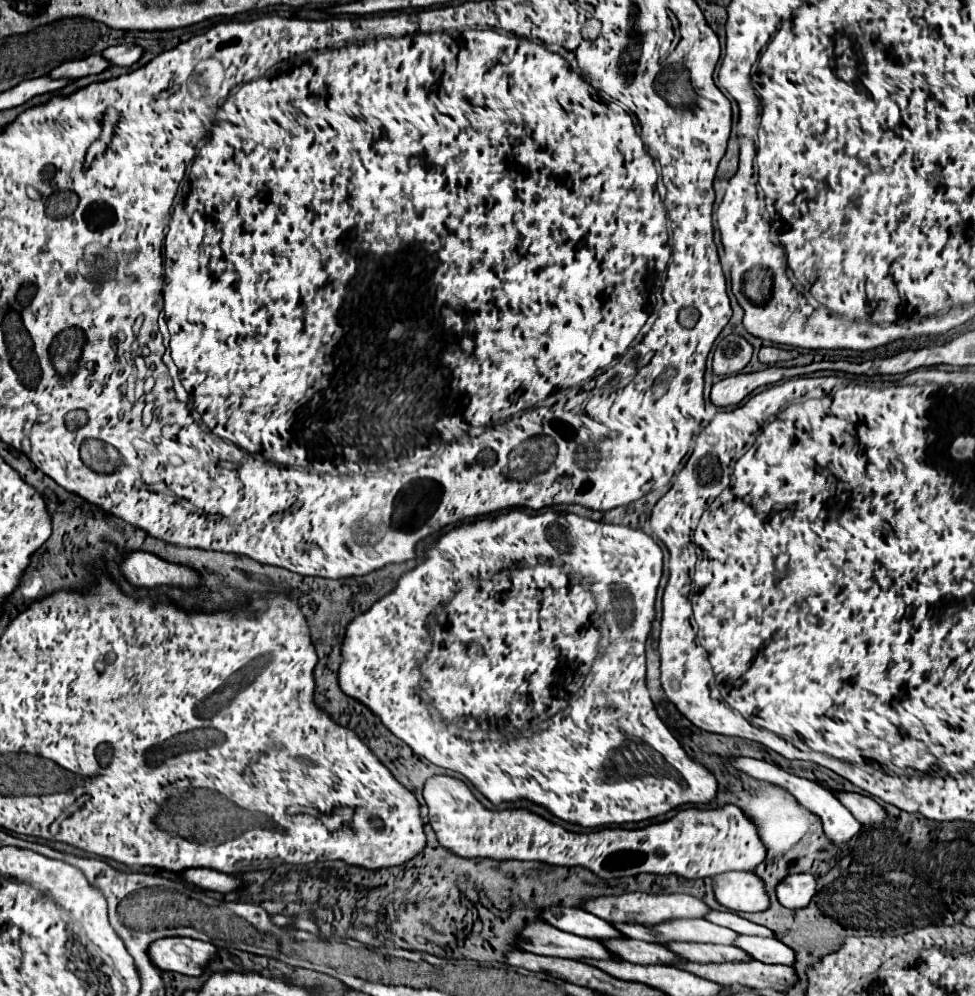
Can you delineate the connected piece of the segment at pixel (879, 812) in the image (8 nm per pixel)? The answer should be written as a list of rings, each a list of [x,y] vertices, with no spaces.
[[[828,788],[850,812],[852,816],[860,822],[860,824],[876,824],[876,822],[884,822],[886,810],[874,802],[870,796],[862,796],[856,792],[838,792]]]

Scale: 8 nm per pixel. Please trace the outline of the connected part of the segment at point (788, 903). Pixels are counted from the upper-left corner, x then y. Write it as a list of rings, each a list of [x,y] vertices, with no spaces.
[[[792,874],[780,882],[776,888],[776,896],[782,906],[800,910],[808,906],[812,896],[816,894],[816,878],[812,874]]]

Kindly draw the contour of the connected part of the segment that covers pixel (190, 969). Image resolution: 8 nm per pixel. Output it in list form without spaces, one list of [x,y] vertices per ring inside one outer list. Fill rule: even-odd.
[[[188,936],[160,938],[148,946],[148,958],[152,964],[156,964],[160,970],[180,972],[186,976],[200,976],[214,952],[214,944]]]

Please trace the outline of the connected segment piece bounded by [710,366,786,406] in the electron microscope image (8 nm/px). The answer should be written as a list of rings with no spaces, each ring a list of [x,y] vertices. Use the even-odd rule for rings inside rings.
[[[770,366],[762,372],[752,372],[752,374],[734,374],[716,382],[712,386],[710,398],[714,406],[736,406],[756,388],[776,384],[784,378],[786,378],[786,368],[778,366]]]

